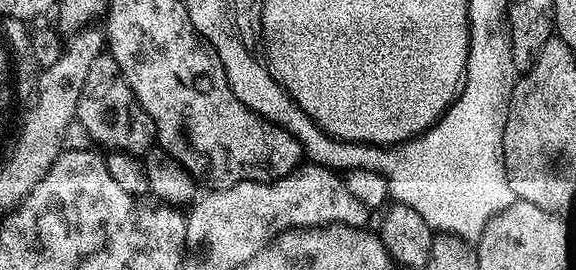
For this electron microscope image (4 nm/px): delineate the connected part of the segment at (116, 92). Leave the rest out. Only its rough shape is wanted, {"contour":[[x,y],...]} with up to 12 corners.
{"contour":[[95,58],[75,120],[105,150],[140,157],[153,120],[115,58]]}

